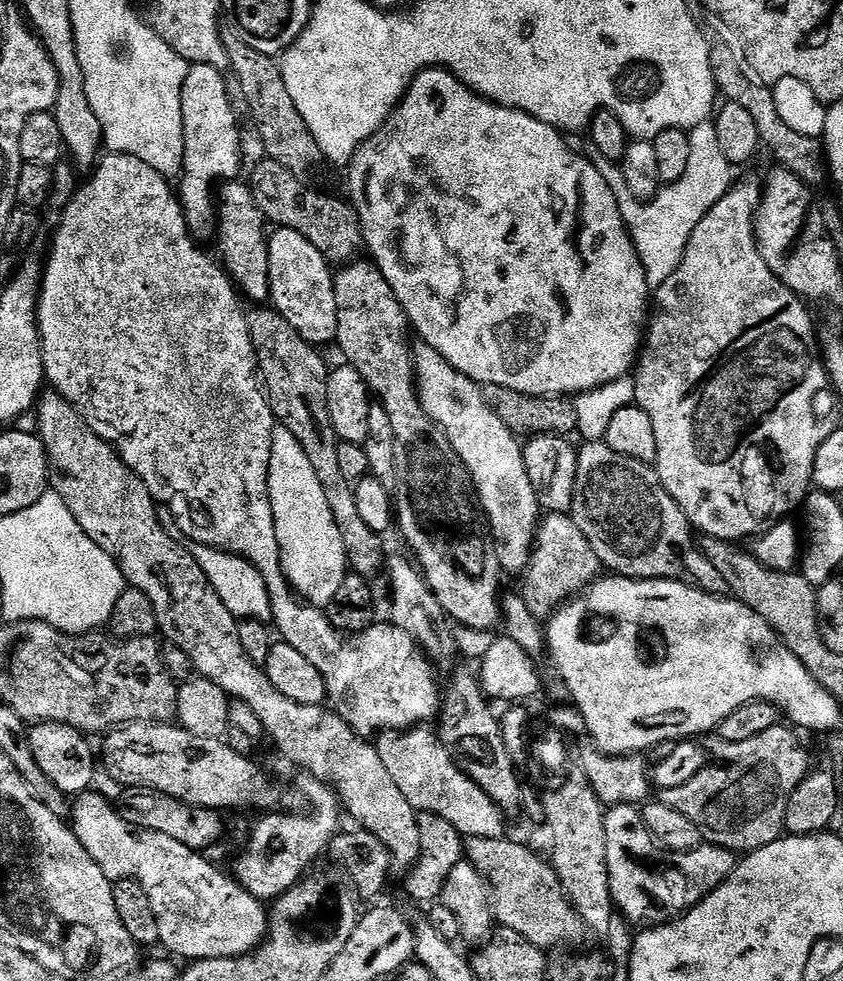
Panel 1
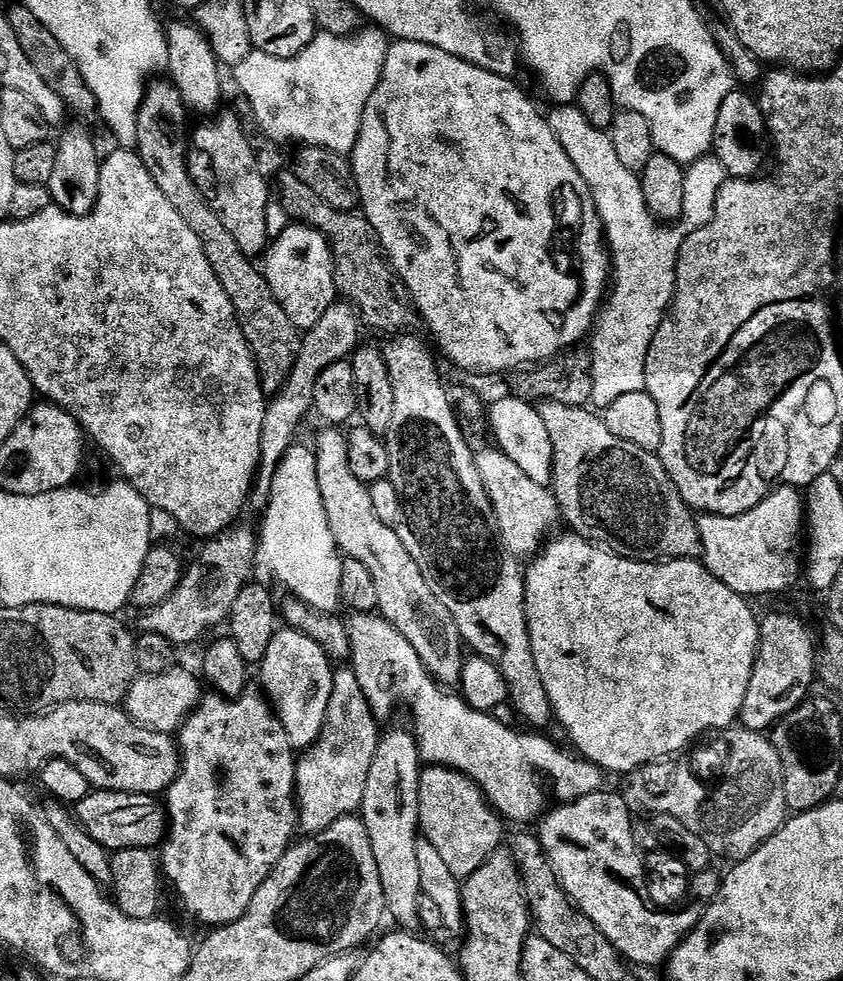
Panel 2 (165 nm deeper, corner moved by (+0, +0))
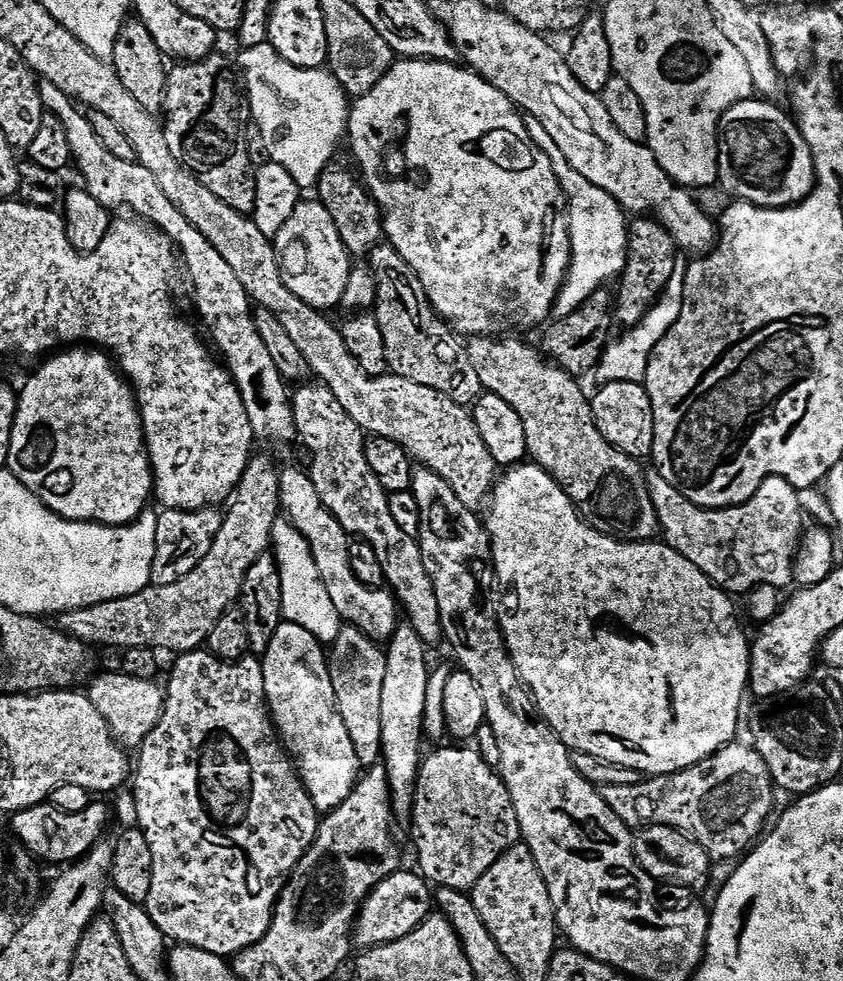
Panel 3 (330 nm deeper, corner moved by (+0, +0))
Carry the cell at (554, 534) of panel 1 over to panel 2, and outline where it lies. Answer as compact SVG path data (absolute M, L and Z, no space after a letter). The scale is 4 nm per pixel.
M498 447L476 448L473 460L482 480L483 490L491 502L492 518L497 531L497 540L503 551L512 558L528 556L532 558L540 552L542 545L549 539L552 527L561 523L560 507L551 487L538 486Z

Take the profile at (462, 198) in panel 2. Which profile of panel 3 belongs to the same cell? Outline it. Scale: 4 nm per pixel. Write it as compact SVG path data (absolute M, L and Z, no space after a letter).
M397 59L386 78L382 78L382 82L374 86L374 90L355 97L348 113L347 135L350 140L352 136L352 150L360 163L363 183L380 207L380 213L384 215L384 236L387 243L396 248L398 254L402 254L405 262L414 269L439 316L443 316L457 332L468 338L508 334L513 330L520 330L516 328L532 328L540 323L543 325L552 316L560 287L563 286L568 268L572 264L568 198L564 195L564 187L560 185L554 160L540 149L540 144L532 137L527 123L529 121L521 115L512 100L502 94L502 90L486 82L471 68L447 60Z

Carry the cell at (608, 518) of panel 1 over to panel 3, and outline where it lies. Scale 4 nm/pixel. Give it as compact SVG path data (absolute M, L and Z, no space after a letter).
M519 335L473 336L467 341L470 362L478 373L483 391L500 396L518 410L518 418L522 418L522 426L526 429L528 456L563 486L580 515L593 528L622 540L652 540L660 532L660 518L648 489L646 468L640 465L643 463L602 438L602 430L598 430L594 422L589 393L580 389L581 381L549 359L537 345L536 349L516 336Z

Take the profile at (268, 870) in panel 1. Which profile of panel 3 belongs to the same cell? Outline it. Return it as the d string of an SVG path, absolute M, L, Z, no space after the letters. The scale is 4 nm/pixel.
M351 626L341 627L338 638L330 645L327 653L330 682L334 682L334 698L338 712L342 714L342 722L346 722L346 730L350 734L350 742L354 742L354 750L361 765L372 766L381 759L382 746L382 685L386 679L386 651L377 641L371 640L362 630Z

